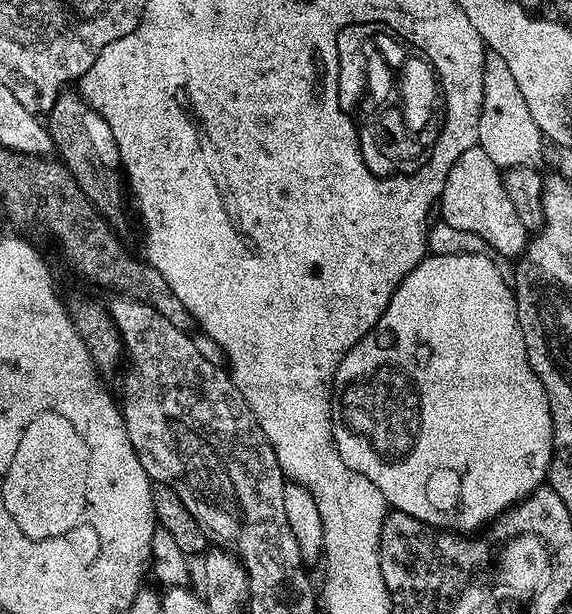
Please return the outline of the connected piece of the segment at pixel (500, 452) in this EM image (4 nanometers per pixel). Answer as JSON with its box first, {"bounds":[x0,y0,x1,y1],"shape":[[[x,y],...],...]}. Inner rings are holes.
{"bounds":[330,254,554,532],"shape":[[[430,254],[423,258],[410,273],[410,277],[396,288],[380,320],[347,352],[334,373],[330,429],[341,462],[348,470],[360,472],[360,476],[368,476],[368,480],[372,480],[372,484],[380,488],[393,509],[443,532],[478,530],[482,525],[483,529],[503,510],[521,502],[547,481],[550,458],[554,455],[554,425],[548,396],[536,372],[528,364],[524,336],[518,323],[518,303],[514,300],[511,283],[502,279],[497,264],[499,265],[493,257],[486,254]]]}

